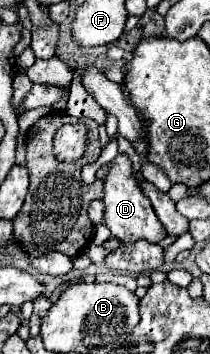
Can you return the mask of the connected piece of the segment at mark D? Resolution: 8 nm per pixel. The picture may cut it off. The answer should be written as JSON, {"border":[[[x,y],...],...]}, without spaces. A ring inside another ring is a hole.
{"border":[[[117,154],[109,164],[109,172],[103,178],[103,204],[105,204],[105,224],[119,242],[135,242],[139,238],[147,242],[159,242],[165,238],[165,228],[161,226],[149,198],[143,194],[139,182],[133,176],[131,160],[127,154]]]}

